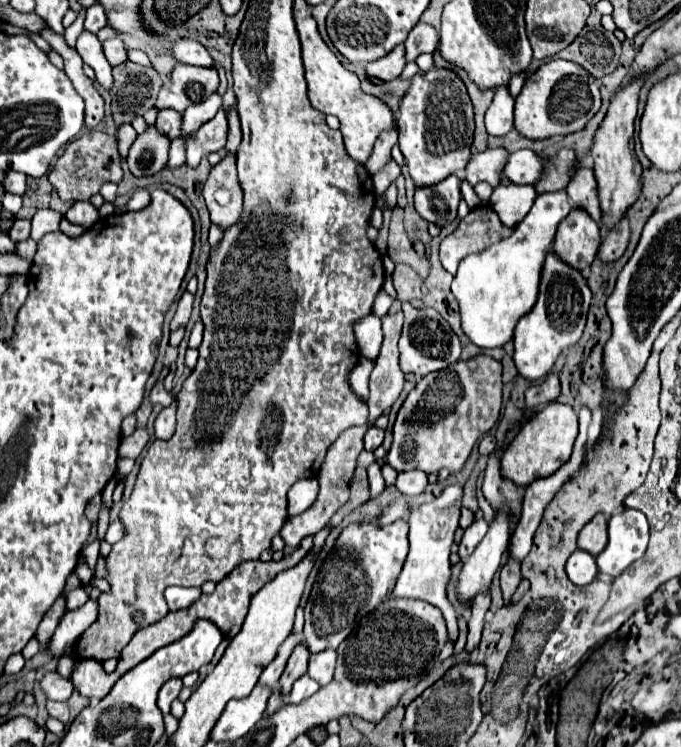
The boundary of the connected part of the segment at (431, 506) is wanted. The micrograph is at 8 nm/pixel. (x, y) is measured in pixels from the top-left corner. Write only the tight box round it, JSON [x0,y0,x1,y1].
[394,485,462,642]

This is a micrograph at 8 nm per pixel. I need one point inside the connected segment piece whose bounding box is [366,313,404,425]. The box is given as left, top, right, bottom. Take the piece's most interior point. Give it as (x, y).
(386, 381)

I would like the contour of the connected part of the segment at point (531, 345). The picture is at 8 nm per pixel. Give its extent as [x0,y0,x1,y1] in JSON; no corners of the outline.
[514,253,590,381]

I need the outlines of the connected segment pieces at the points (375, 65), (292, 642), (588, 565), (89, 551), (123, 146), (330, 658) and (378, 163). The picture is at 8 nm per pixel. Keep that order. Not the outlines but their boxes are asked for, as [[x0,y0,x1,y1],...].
[[366,43,406,83],[260,633,302,687],[566,549,598,585],[81,540,100,571],[118,125,136,157],[308,649,336,685],[366,125,398,175]]

